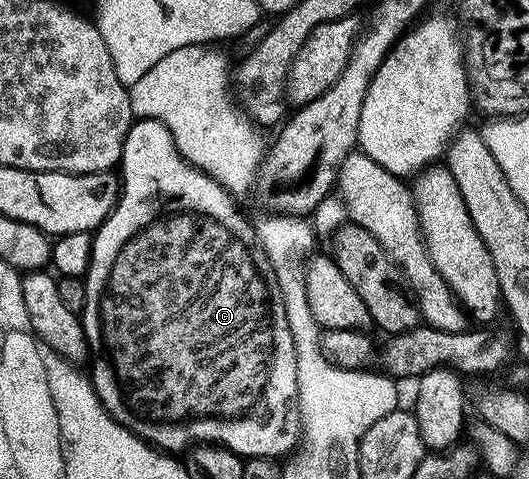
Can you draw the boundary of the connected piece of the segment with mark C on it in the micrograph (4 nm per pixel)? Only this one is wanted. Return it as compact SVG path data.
M137 120L130 128L121 151L119 180L117 205L93 236L93 253L83 277L87 306L80 313L85 342L94 359L91 388L101 400L101 408L110 412L124 428L166 454L184 453L185 444L201 440L197 442L224 446L242 458L288 457L298 447L303 432L301 409L297 407L297 354L287 322L285 301L281 299L281 289L277 287L277 273L259 243L254 221L237 212L234 193L182 156L167 126L157 120Z

